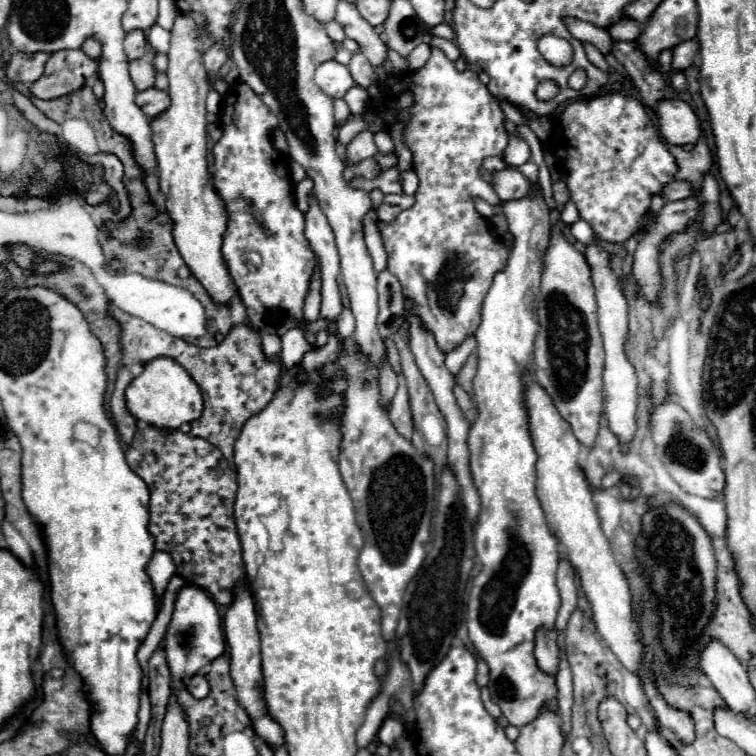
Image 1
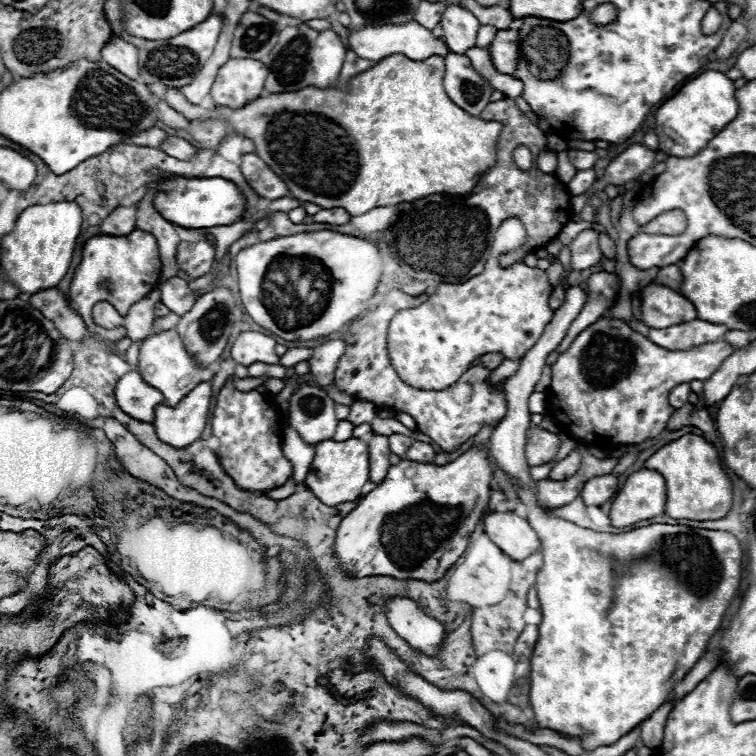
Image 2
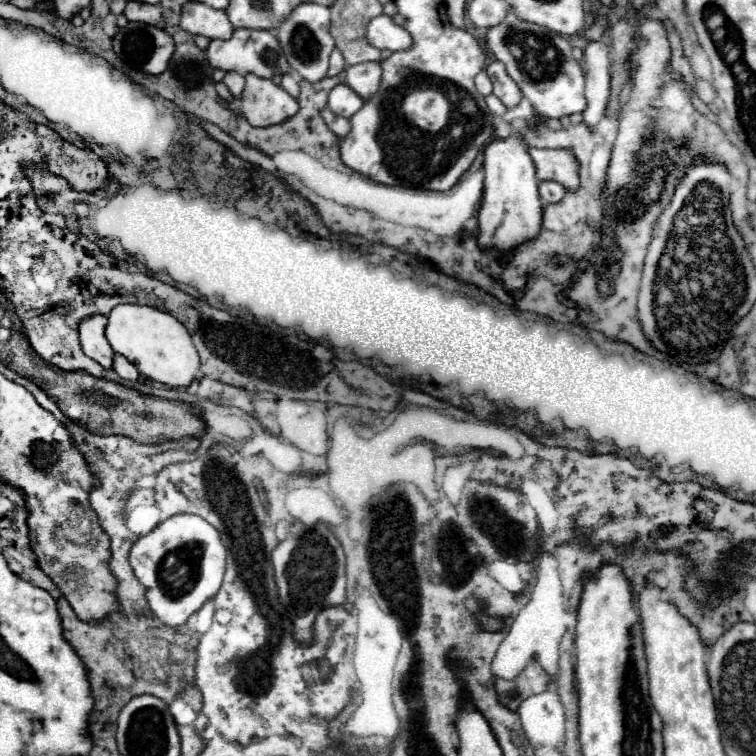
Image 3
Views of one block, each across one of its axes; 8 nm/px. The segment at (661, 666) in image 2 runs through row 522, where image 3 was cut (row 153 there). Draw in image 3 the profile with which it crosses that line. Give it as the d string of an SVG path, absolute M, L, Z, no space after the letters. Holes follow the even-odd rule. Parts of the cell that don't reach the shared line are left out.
M530 148L530 156L536 162L538 180L554 180L568 192L580 188L580 164L568 148Z

